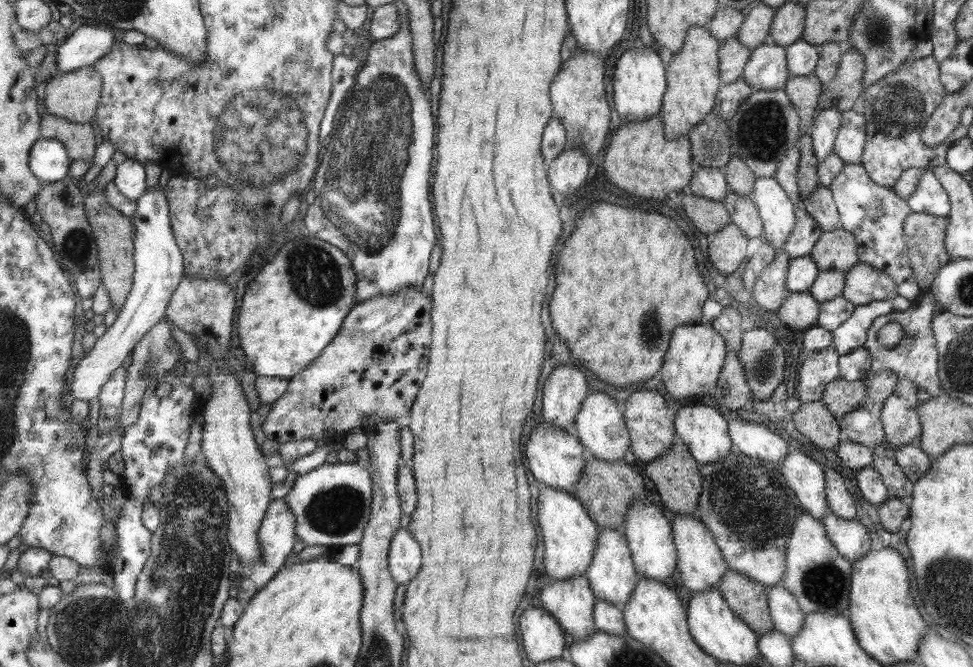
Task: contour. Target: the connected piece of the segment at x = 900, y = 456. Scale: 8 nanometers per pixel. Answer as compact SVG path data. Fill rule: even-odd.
M914 444L897 445L890 449L890 455L912 483L921 478L929 469L931 458L927 452Z

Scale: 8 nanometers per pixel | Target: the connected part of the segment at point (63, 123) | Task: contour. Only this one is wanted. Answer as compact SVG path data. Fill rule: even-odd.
M47 112L42 117L42 138L63 142L73 162L87 160L93 165L98 146L97 134L89 122L87 124L69 122L65 118L59 118Z

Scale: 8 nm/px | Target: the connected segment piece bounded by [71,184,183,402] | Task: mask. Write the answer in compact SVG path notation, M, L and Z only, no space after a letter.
M159 184L147 187L137 198L132 220L136 227L136 272L133 273L133 288L115 322L97 338L94 347L76 366L71 390L75 400L87 402L99 399L103 386L121 368L121 364L132 356L133 347L141 337L164 318L171 294L183 277L181 252L171 232L167 202Z

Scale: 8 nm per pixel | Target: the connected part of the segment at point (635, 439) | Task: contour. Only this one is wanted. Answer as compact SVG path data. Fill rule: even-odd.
M639 390L633 392L626 401L622 403L624 409L625 426L629 430L629 448L635 458L639 458L644 463L649 463L653 459L665 453L669 445L673 445L673 414L665 406L665 398L657 392L649 390Z

